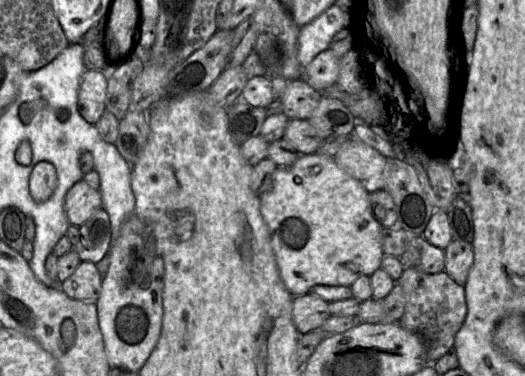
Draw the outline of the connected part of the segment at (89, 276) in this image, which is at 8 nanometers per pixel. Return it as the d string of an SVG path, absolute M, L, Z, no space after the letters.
M81 261L74 273L60 284L70 298L96 303L102 288L102 276L96 264Z

